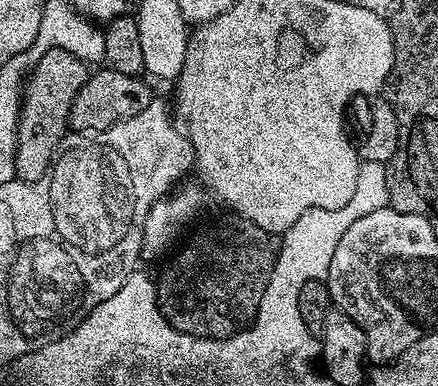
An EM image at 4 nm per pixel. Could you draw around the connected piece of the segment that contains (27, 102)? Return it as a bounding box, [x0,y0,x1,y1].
[16,49,89,181]

